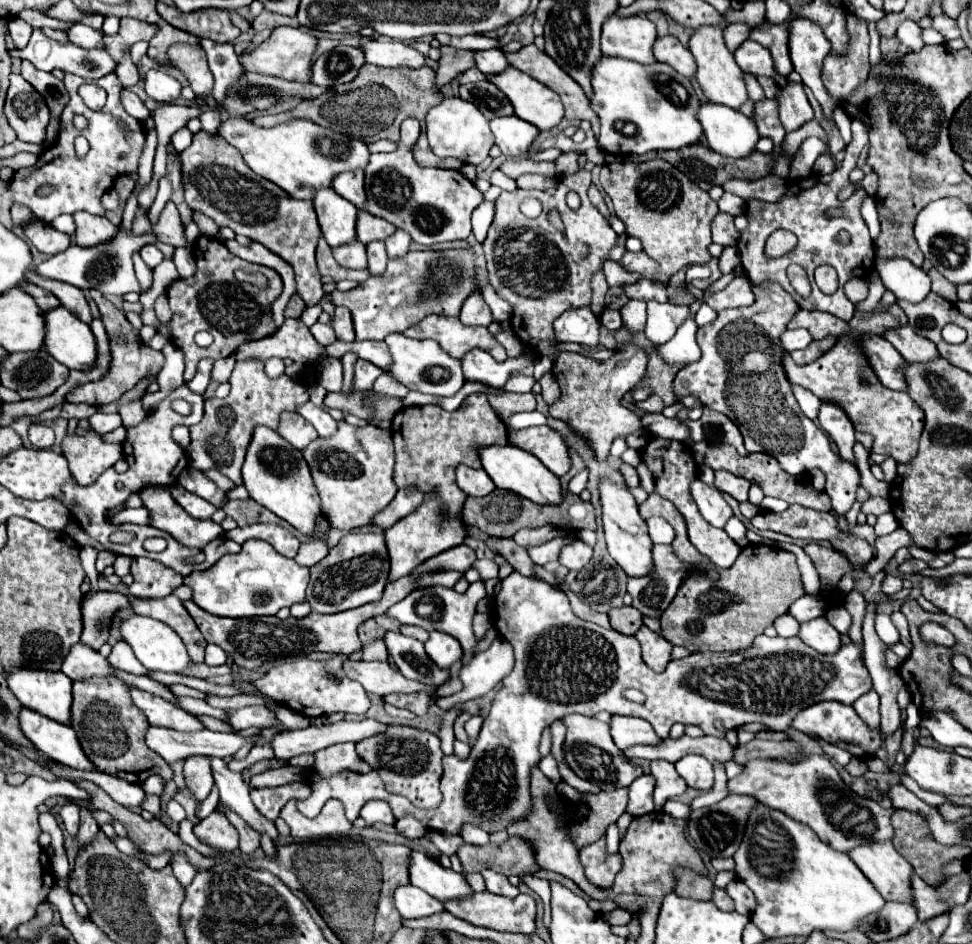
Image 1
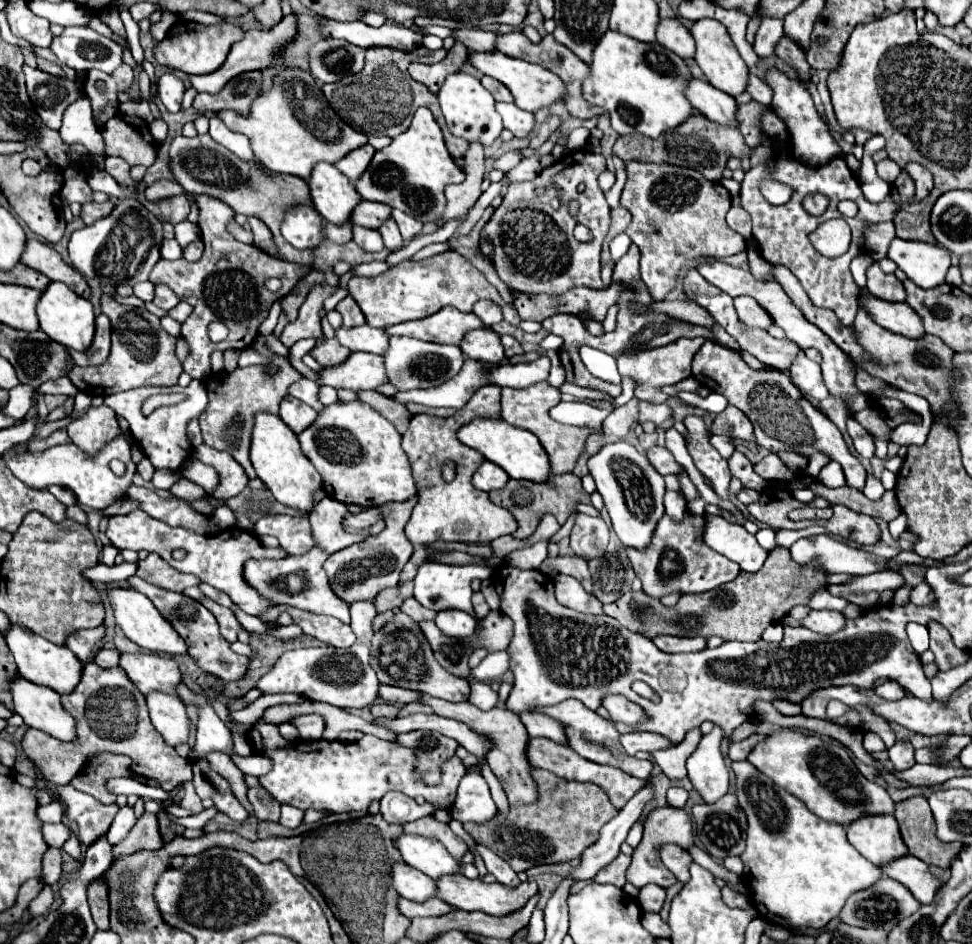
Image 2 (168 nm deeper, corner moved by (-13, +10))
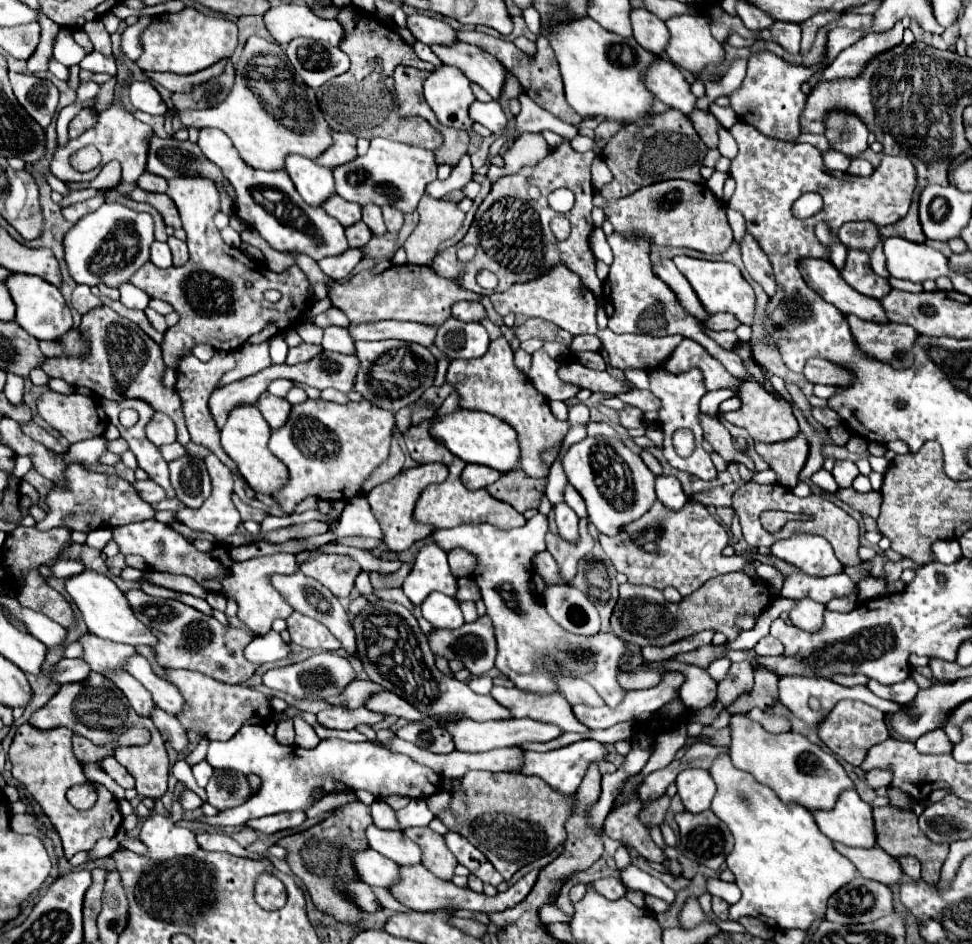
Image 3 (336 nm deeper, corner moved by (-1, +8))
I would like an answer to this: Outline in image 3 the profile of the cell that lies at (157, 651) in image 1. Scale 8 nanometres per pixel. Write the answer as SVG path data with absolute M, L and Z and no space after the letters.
M85 569L83 573L71 577L65 587L67 587L71 599L81 609L89 631L95 633L97 637L109 639L113 643L127 643L127 645L149 645L149 647L155 647L159 643L157 637L135 617L125 593L109 577Z

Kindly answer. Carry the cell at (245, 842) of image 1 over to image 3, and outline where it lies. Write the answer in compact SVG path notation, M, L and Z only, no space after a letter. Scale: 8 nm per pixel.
M155 709L153 715L151 715L151 721L161 731L161 737L165 741L169 741L169 745L177 753L185 753L187 751L189 737L187 737L187 731L183 729L183 725L177 719L173 719L171 715L165 715L165 711L161 711L161 709Z

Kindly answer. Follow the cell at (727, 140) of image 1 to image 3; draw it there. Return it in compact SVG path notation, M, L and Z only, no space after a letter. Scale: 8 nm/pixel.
M657 57L645 71L643 81L653 95L671 109L679 109L685 115L691 115L697 109L697 97L691 93L691 85L671 61Z

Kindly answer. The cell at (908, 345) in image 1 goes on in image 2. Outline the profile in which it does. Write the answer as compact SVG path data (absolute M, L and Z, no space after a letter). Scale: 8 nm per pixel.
M857 295L857 303L867 311L867 315L893 333L905 335L909 339L919 339L925 335L925 329L917 313L907 303L889 303L873 295Z

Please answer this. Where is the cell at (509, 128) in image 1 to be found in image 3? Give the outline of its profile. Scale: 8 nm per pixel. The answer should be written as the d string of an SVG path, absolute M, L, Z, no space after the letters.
M475 101L471 105L469 113L473 115L473 121L485 125L493 133L505 133L505 129L507 129L507 117L497 101L489 101L489 103Z

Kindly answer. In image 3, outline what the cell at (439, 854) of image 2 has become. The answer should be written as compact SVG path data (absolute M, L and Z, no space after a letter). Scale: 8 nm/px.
M375 825L367 827L367 841L369 845L379 851L381 855L393 859L397 865L419 865L421 863L421 847L407 839L401 831L385 831Z

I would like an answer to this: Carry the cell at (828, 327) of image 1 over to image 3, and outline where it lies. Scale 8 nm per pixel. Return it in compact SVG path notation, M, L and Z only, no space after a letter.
M749 233L743 237L741 253L743 253L745 269L749 271L749 275L753 277L753 281L757 281L763 287L763 291L769 297L773 297L775 291L777 291L777 279L773 275L773 267L771 267L767 255L761 251L761 247L757 245L757 241Z

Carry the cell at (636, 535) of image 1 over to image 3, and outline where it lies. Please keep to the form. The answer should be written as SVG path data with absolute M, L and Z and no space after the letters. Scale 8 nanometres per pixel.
M585 437L581 443L575 443L563 457L563 469L567 473L569 483L581 493L581 497L587 503L587 513L589 521L603 533L603 535L617 535L621 533L631 521L639 519L653 507L657 501L655 495L655 475L647 469L647 465L639 459L637 453L627 449L621 441L617 439L605 439L605 437Z

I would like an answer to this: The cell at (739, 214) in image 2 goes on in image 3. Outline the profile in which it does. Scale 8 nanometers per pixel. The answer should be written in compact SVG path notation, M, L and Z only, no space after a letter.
M715 171L713 177L711 177L705 185L707 185L709 191L711 191L719 201L723 201L725 207L727 207L727 201L725 201L725 197L723 197L723 183L725 183L725 179L727 179L727 173L719 173L719 171Z

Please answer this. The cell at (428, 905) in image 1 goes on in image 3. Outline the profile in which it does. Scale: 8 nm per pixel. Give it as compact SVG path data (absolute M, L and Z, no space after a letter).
M373 849L357 851L355 867L357 867L357 873L361 875L361 881L369 883L371 887L391 889L401 881L399 865L387 857L381 857Z

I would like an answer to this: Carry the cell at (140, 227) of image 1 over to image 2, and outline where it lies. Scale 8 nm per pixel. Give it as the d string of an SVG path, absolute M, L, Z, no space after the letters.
M169 179L155 181L153 185L149 185L149 187L145 189L145 197L147 197L149 201L167 199L167 197L171 197L171 195L177 195L177 193L185 193L185 191L181 189L181 185L179 185L179 183L175 183L175 181L169 181Z

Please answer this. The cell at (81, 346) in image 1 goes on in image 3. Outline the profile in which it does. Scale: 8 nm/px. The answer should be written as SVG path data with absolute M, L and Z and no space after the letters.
M11 275L5 281L15 305L17 305L17 317L15 321L35 339L39 341L57 341L63 335L67 335L67 331L73 327L73 317L71 317L71 309L67 307L61 291L43 281L41 277L31 277L31 275Z

